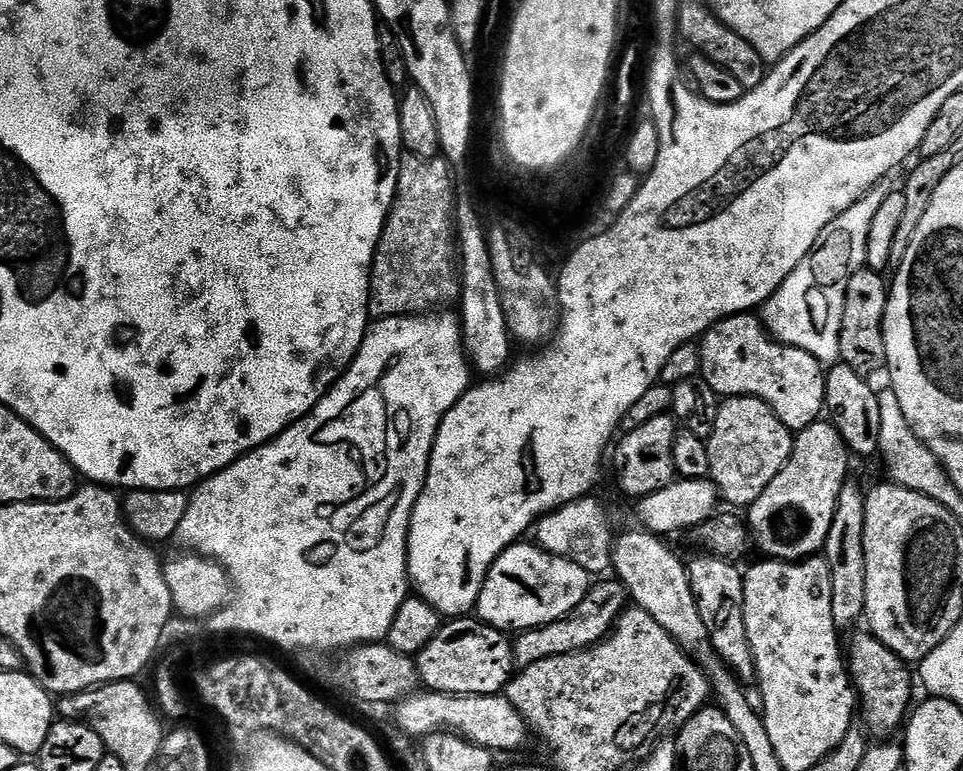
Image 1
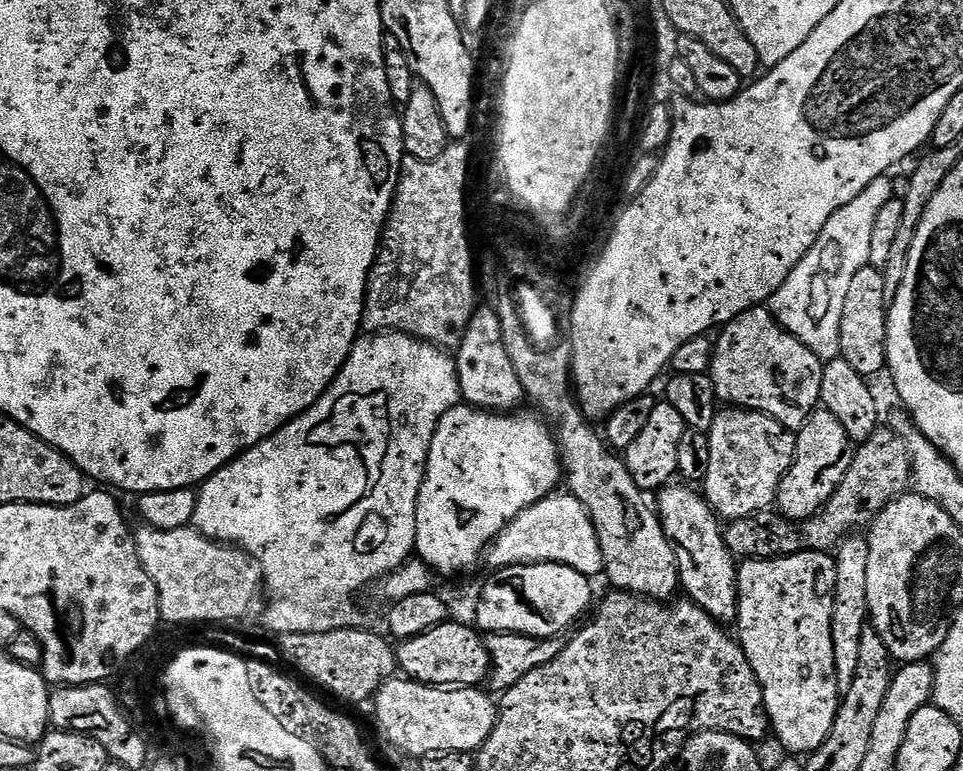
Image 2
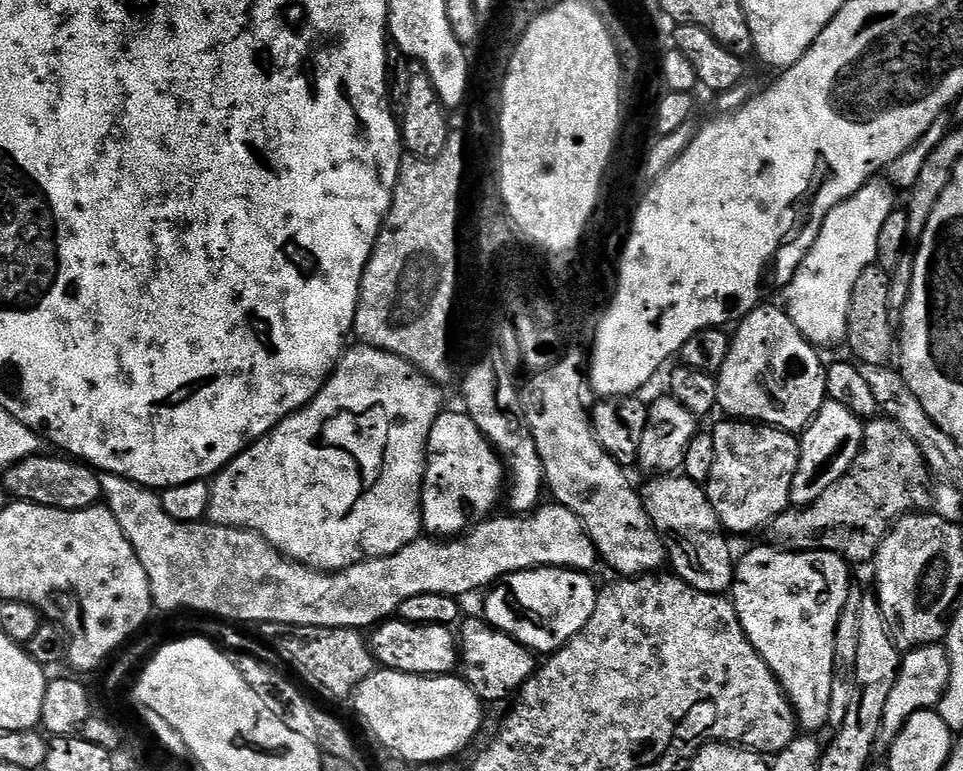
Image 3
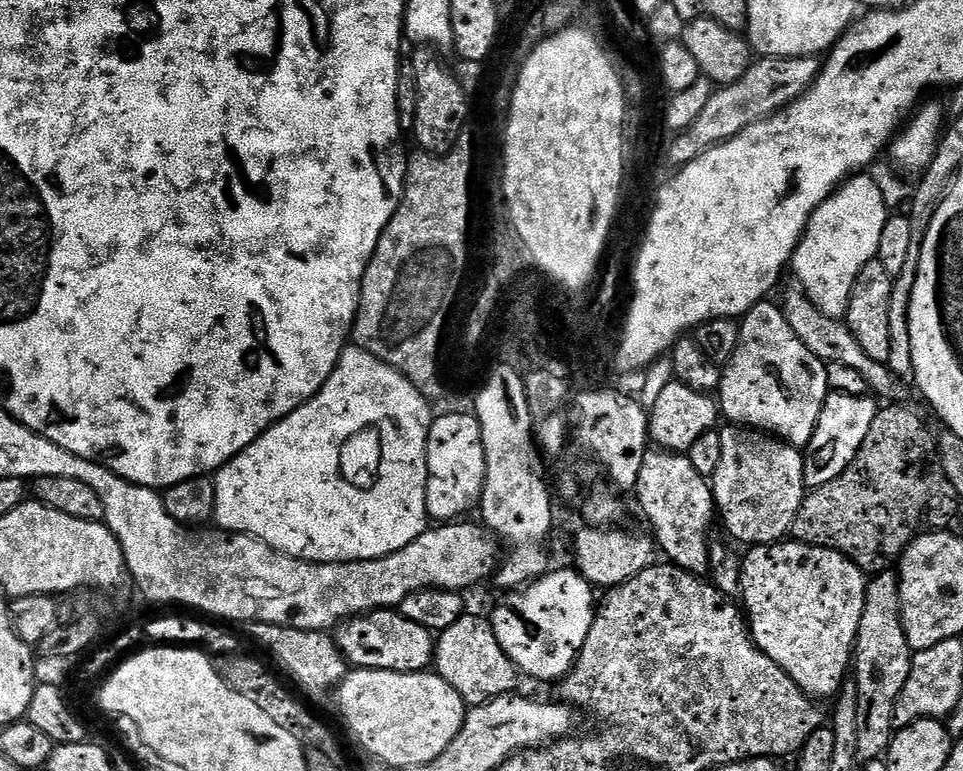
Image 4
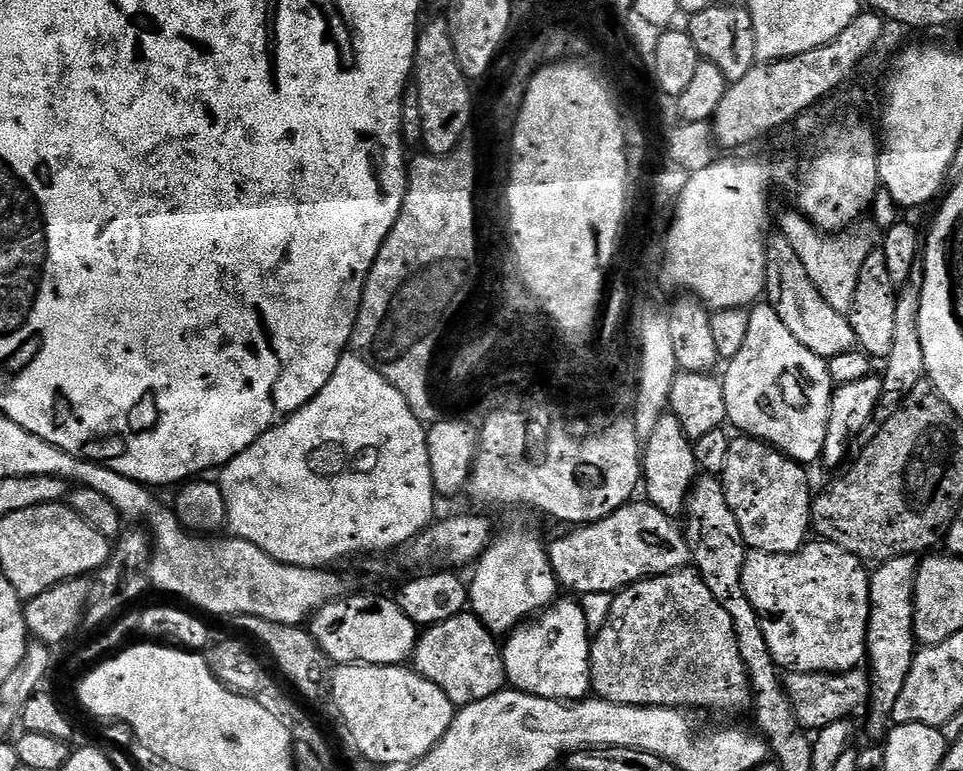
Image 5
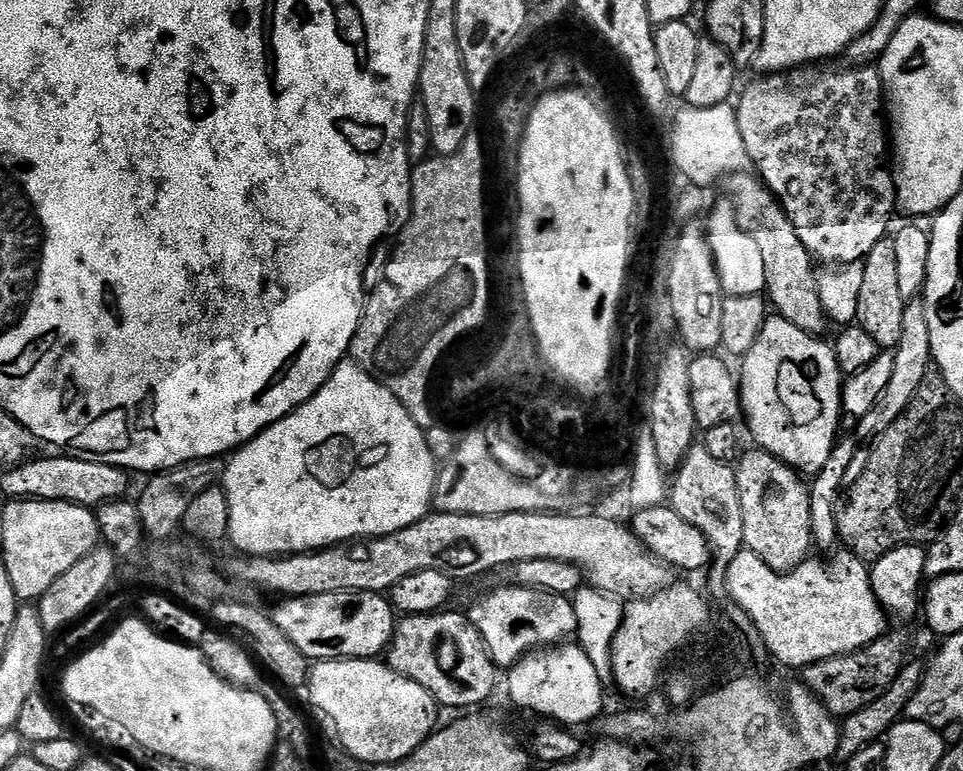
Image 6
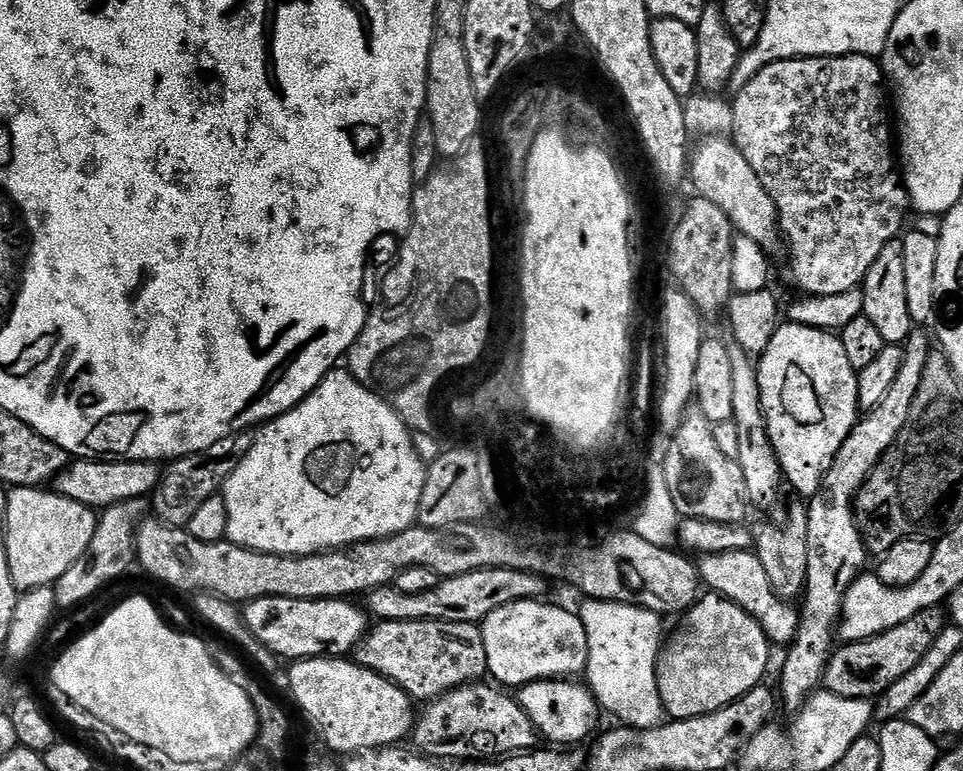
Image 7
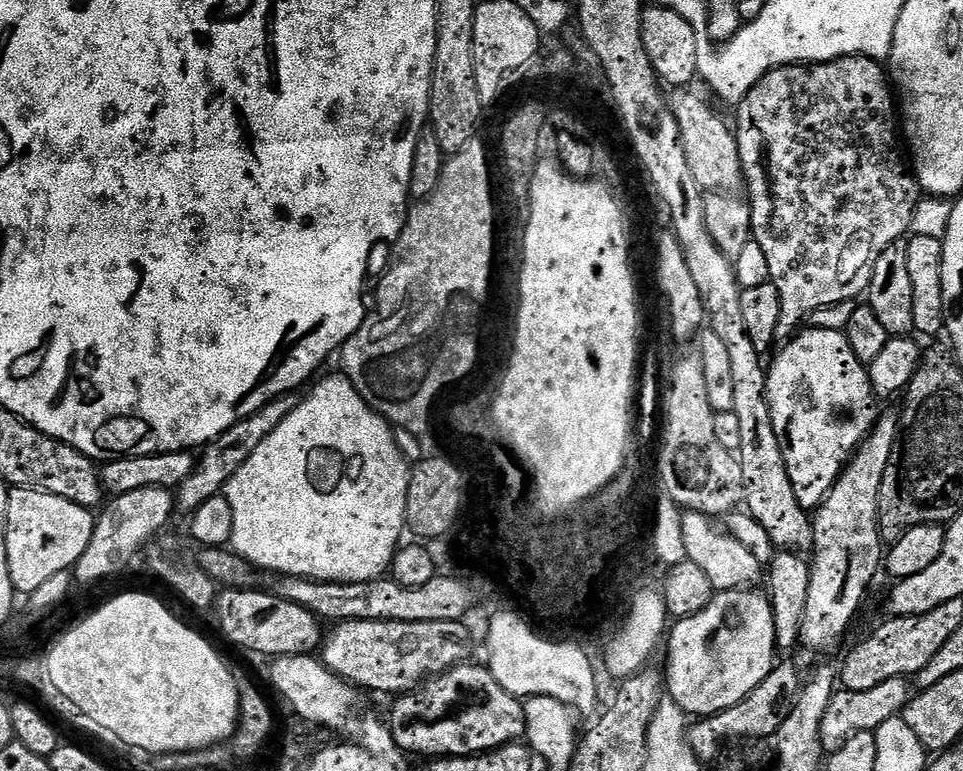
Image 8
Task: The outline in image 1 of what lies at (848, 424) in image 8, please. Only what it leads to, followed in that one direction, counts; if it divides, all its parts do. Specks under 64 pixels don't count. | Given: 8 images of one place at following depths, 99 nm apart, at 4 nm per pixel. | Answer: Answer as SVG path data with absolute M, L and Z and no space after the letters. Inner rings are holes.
M740 312L737 316L726 316L722 320L716 321L707 332L704 333L699 341L700 345L700 375L704 377L706 383L710 386L710 390L714 390L716 395L721 398L730 396L753 396L762 402L766 402L770 406L770 410L774 410L774 414L787 428L799 430L808 428L810 425L817 423L821 419L822 413L825 411L824 406L824 378L826 375L825 369L819 364L813 356L806 354L806 350L798 350L789 344L781 344L779 340L772 339L768 334L768 329L764 327L761 317L756 314Z

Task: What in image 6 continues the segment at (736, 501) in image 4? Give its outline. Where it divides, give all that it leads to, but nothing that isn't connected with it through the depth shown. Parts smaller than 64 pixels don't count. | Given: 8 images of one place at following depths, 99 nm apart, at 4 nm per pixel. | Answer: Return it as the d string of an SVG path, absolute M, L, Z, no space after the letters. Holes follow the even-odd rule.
M755 446L749 447L739 457L735 470L738 494L742 498L745 549L758 554L770 570L781 574L793 572L809 559L811 552L808 551L814 548L810 522L812 493L805 477L795 468L782 463L774 454Z

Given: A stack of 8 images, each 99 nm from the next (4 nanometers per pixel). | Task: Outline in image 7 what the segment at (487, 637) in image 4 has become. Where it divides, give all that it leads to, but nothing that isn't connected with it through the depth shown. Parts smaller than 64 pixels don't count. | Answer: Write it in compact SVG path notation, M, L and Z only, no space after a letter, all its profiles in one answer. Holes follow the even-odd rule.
M411 620L410 622L379 621L356 646L356 663L374 670L379 676L392 680L416 702L431 702L464 684L471 684L488 676L486 646L480 637L480 628L474 624L446 622L445 620Z

